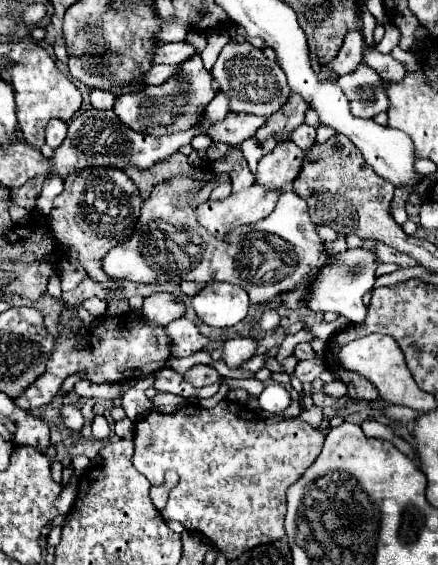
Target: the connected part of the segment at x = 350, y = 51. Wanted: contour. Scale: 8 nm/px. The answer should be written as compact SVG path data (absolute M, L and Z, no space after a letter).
M349 32L345 36L343 48L335 56L335 60L331 60L329 64L321 66L321 70L317 72L319 78L331 80L331 72L335 72L337 76L349 74L351 70L355 70L355 66L359 66L359 62L363 62L363 50L365 50L363 34L361 32Z

